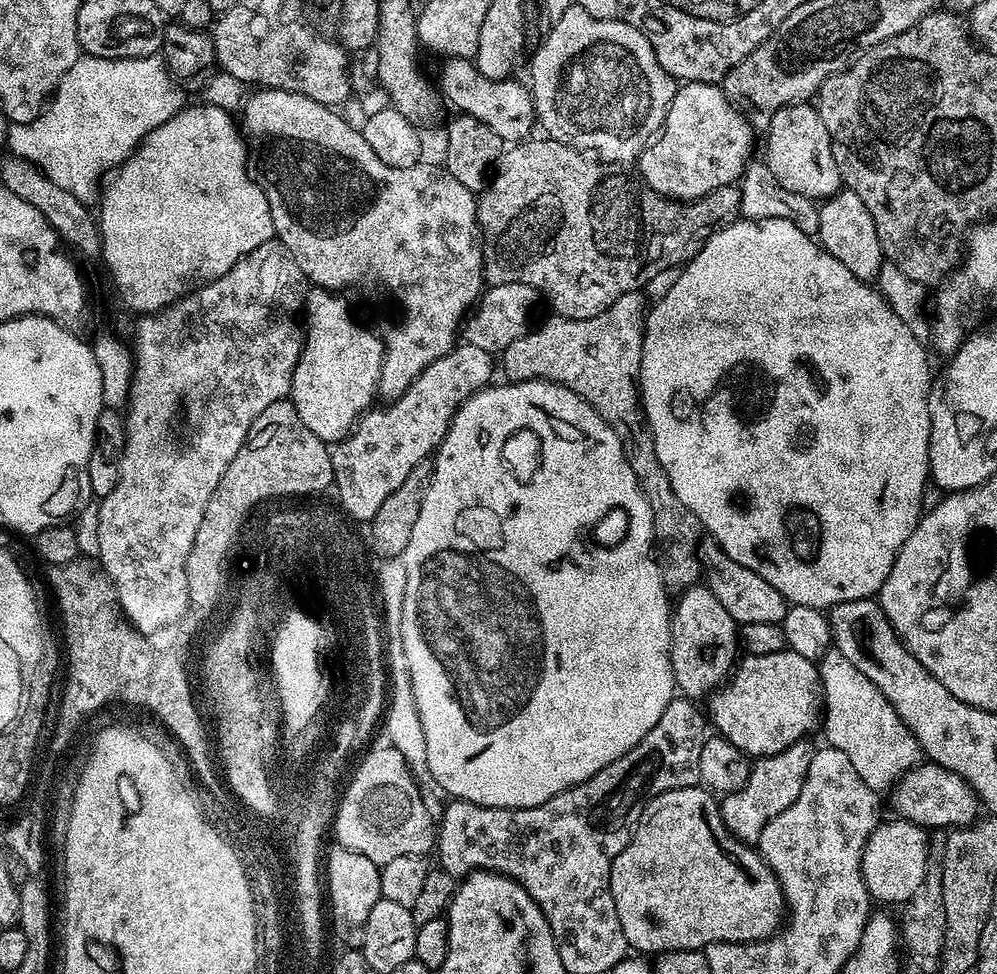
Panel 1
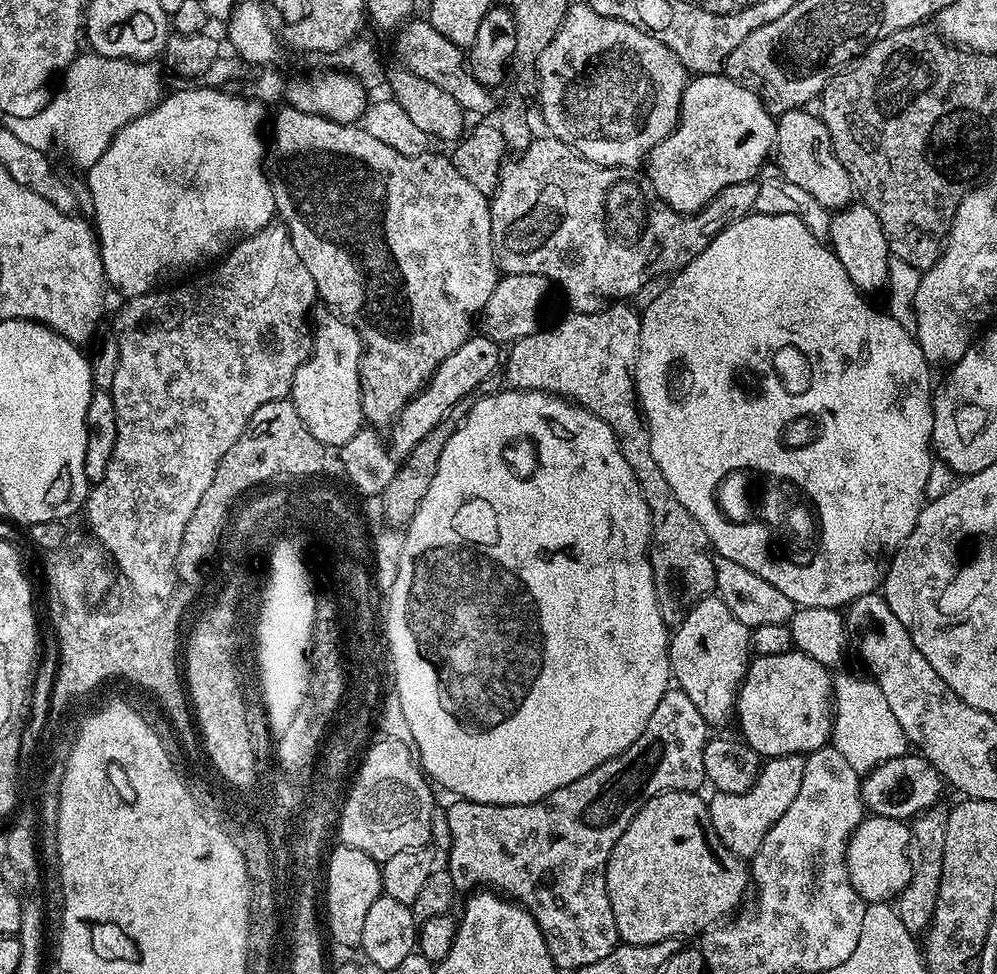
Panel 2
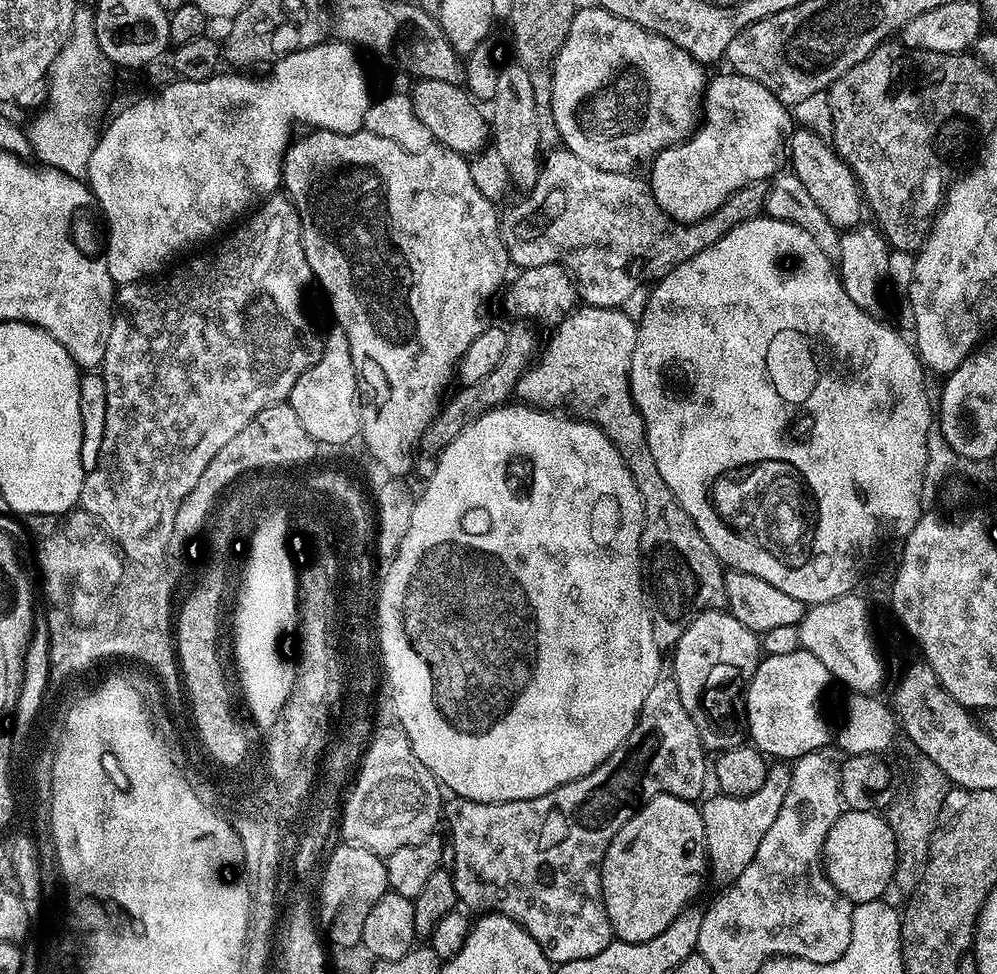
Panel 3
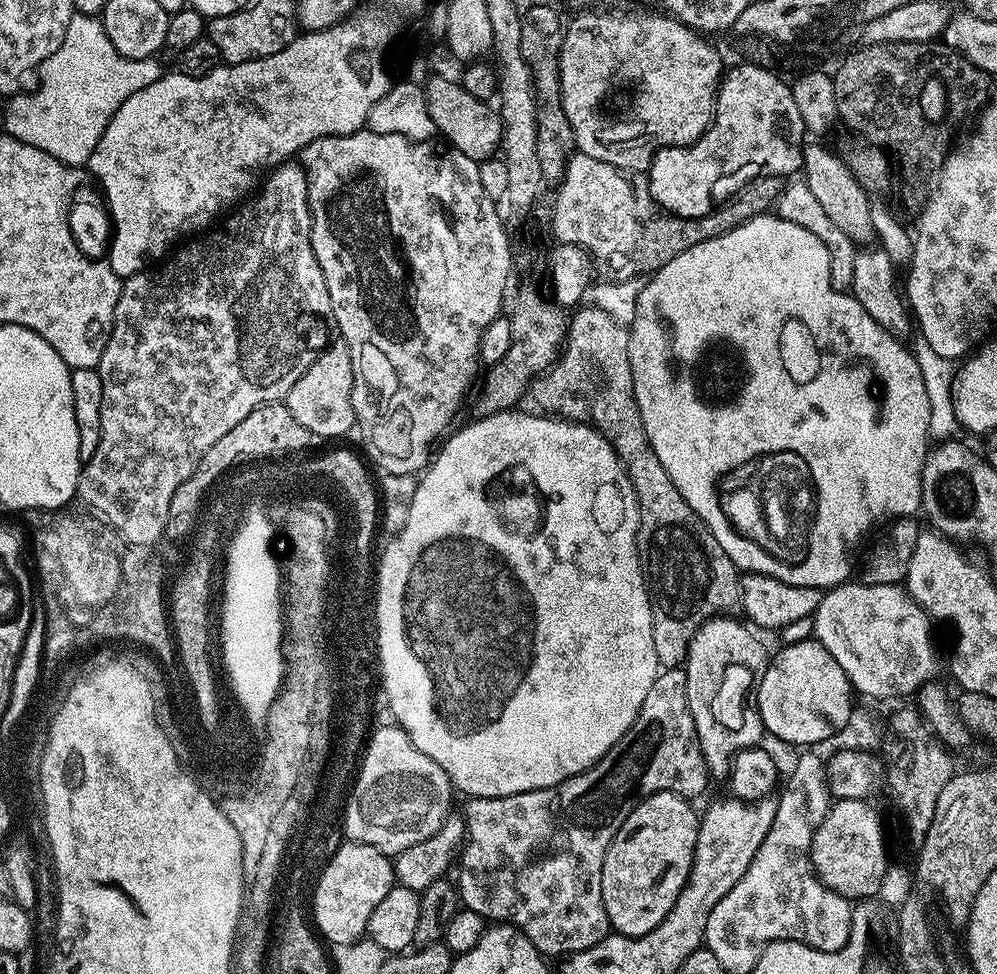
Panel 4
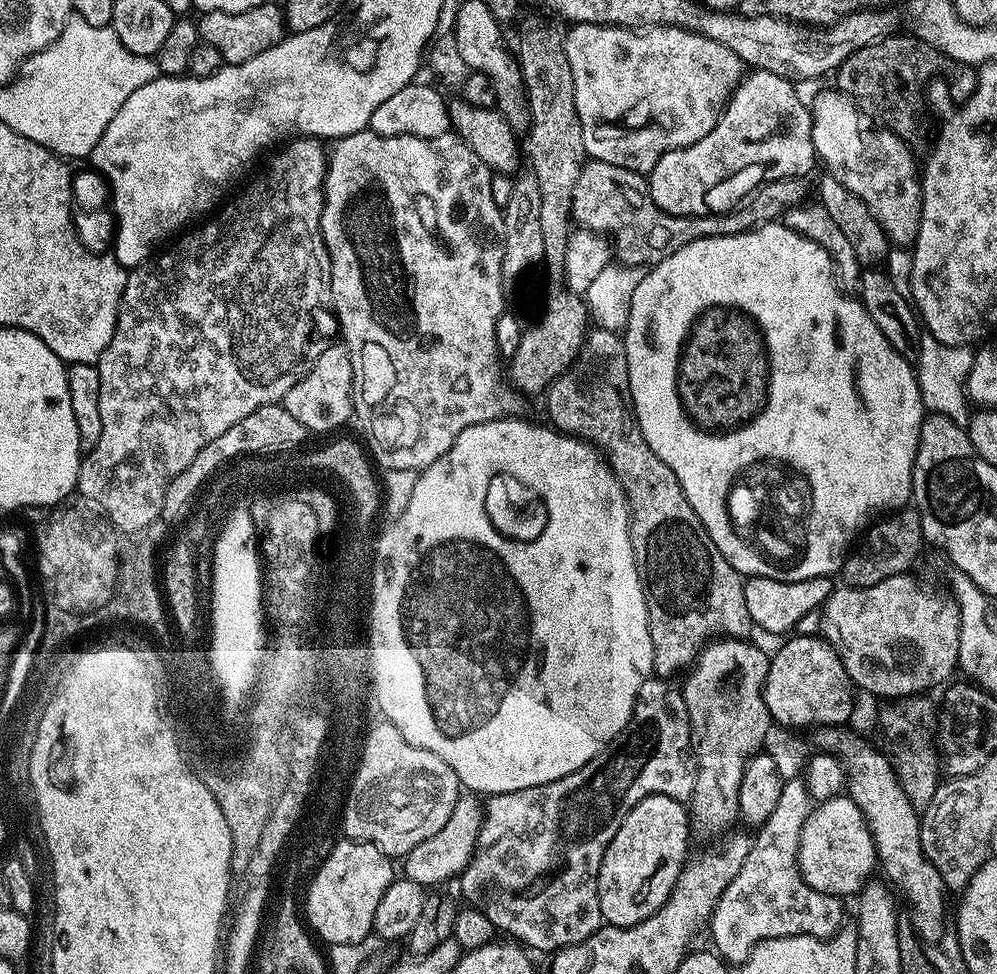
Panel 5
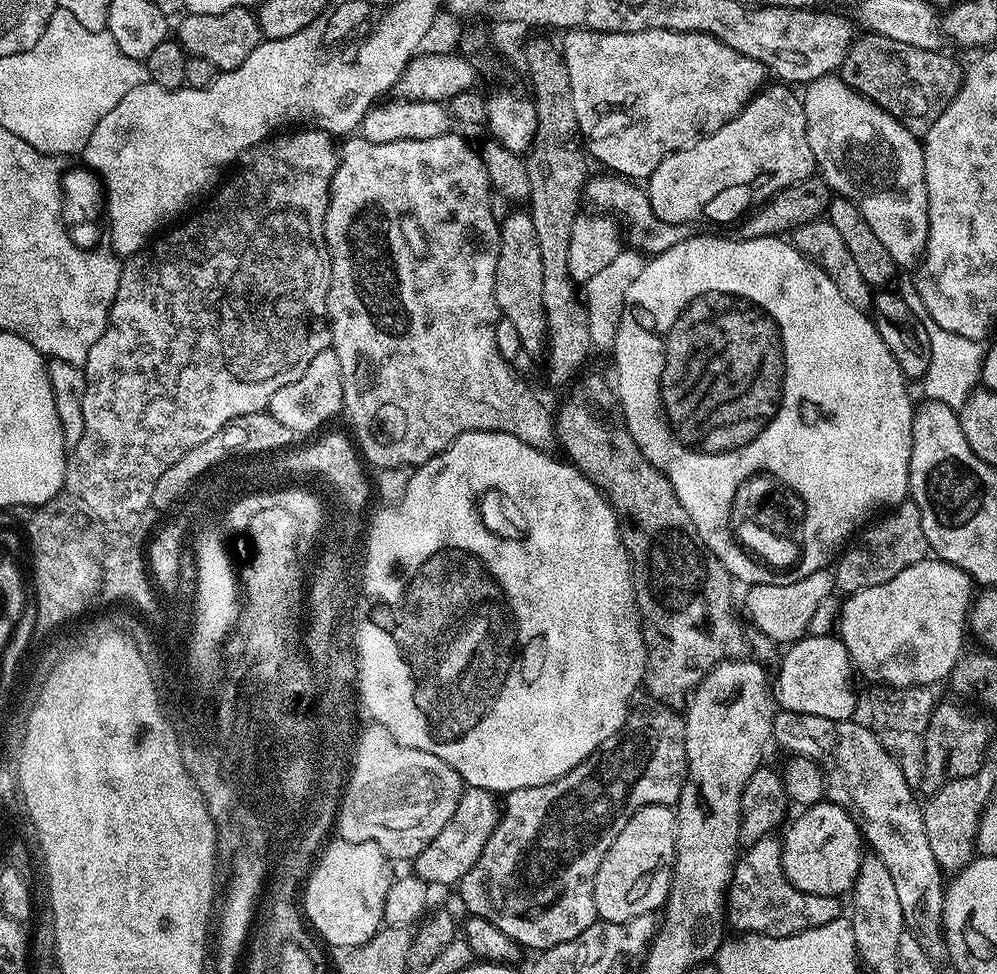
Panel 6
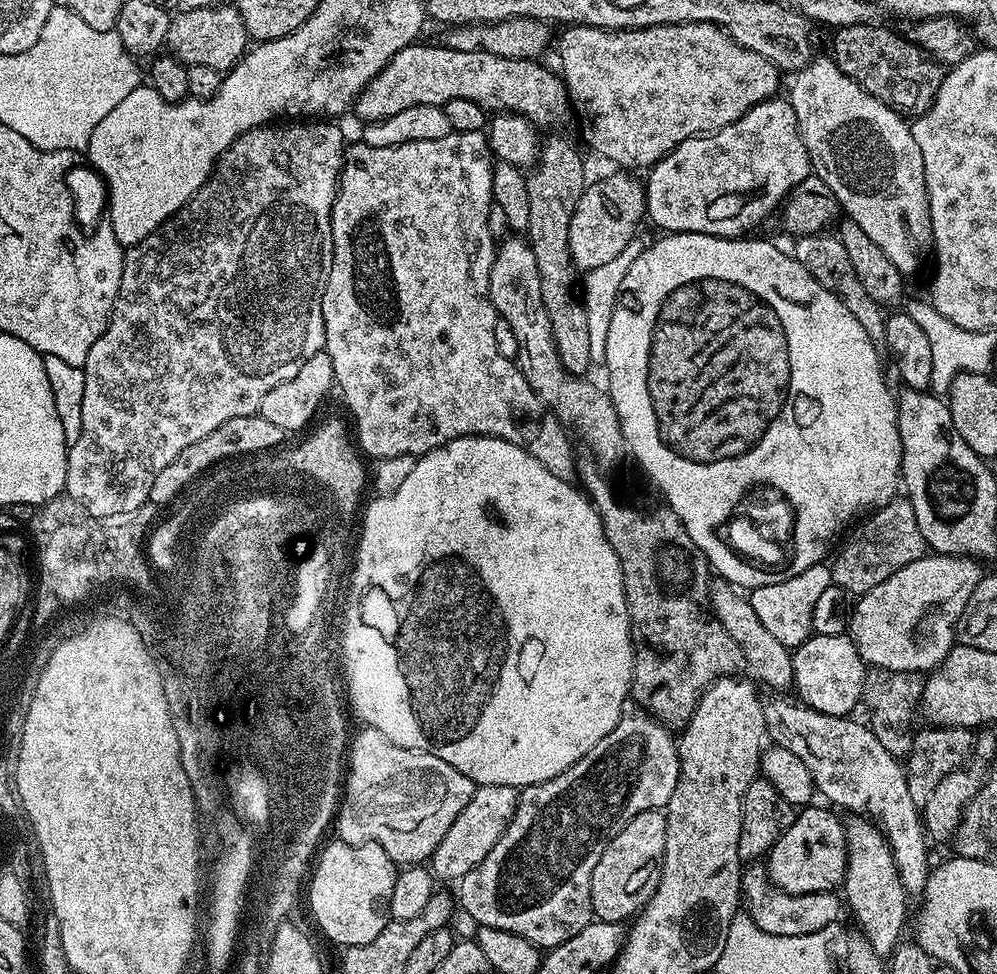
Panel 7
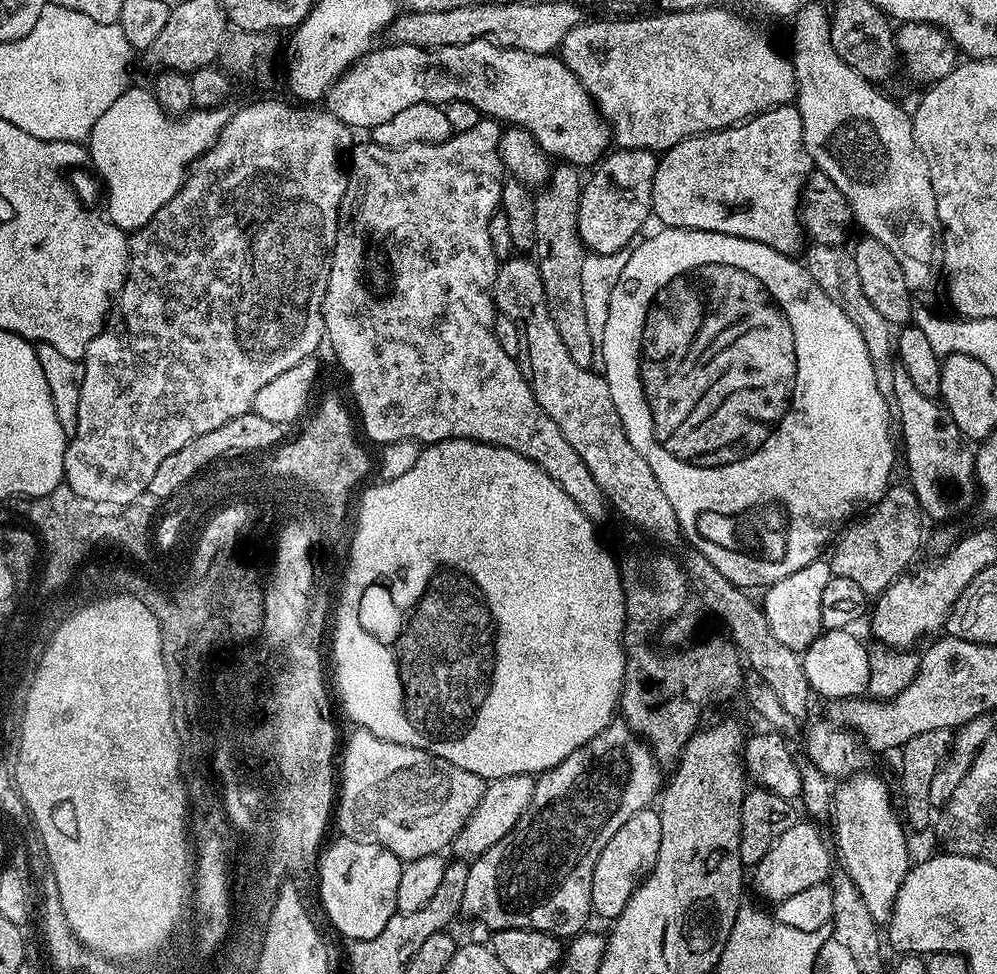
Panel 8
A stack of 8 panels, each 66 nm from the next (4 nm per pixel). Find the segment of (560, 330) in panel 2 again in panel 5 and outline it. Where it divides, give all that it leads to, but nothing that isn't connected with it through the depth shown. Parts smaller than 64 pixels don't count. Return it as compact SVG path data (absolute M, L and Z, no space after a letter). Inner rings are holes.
M593 327L585 336L576 361L548 387L548 416L552 419L550 424L555 431L591 444L603 456L605 464L616 475L624 491L628 503L628 533L648 607L650 642L654 646L652 666L657 677L672 678L675 672L683 673L691 669L700 653L713 640L751 637L754 625L750 610L746 610L745 577L734 570L734 566L722 558L722 550L710 542L698 514L694 514L686 494L682 494L682 486L678 486L678 478L674 478L670 466L666 466L666 462L662 462L646 446L626 399L624 387L627 382L628 367L621 337L615 331Z

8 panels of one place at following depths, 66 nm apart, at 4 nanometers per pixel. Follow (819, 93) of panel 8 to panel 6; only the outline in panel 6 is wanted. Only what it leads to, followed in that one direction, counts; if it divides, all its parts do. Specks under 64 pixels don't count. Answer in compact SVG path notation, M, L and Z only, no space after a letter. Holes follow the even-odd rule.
M829 74L812 80L802 92L804 125L810 150L814 154L819 179L828 185L837 197L852 200L874 230L878 242L886 246L893 265L915 265L923 255L928 240L928 199L924 181L924 145L907 132L905 125L884 111L872 100L853 91L839 75Z

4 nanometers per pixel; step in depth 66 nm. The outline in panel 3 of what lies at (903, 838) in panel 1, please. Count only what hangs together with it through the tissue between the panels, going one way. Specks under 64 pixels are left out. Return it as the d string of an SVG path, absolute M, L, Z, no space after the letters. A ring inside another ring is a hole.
M841 811L824 843L824 868L836 889L853 905L881 899L885 895L884 891L893 887L896 874L896 838L887 819L880 812Z

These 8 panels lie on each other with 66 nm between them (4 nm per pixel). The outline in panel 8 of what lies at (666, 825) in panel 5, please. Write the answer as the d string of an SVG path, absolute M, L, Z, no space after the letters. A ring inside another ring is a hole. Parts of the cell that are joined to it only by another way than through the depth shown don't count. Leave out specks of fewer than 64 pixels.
M649 806L630 814L626 822L606 842L598 862L594 862L594 878L590 882L590 902L593 913L605 922L611 922L622 914L626 902L640 885L640 881L651 872L658 858L658 846L662 846L662 818L655 807Z

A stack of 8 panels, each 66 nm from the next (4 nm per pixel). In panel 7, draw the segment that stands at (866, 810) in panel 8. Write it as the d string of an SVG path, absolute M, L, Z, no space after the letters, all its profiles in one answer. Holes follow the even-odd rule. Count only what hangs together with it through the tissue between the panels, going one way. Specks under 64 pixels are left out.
M852 818L848 820L844 833L848 843L848 869L844 871L842 896L846 908L852 911L860 926L859 931L874 946L882 957L896 951L904 932L904 919L908 916L908 904L902 882L899 880L898 866L895 864L892 847L883 831L871 819Z

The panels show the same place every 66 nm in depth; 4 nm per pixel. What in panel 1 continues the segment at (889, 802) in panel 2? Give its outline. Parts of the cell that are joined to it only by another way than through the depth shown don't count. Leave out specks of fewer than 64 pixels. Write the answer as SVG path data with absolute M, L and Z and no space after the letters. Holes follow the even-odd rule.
M921 762L890 789L892 808L901 820L909 820L925 830L948 830L953 826L967 826L979 817L979 797L959 776L945 772L942 766Z

